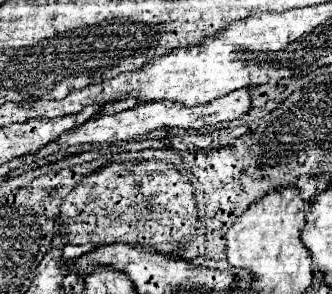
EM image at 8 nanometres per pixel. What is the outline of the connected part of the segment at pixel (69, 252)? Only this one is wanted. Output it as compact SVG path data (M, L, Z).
M85 244L85 245L67 245L63 250L63 258L65 260L79 258L80 256L91 252L95 248L99 247L98 244Z

